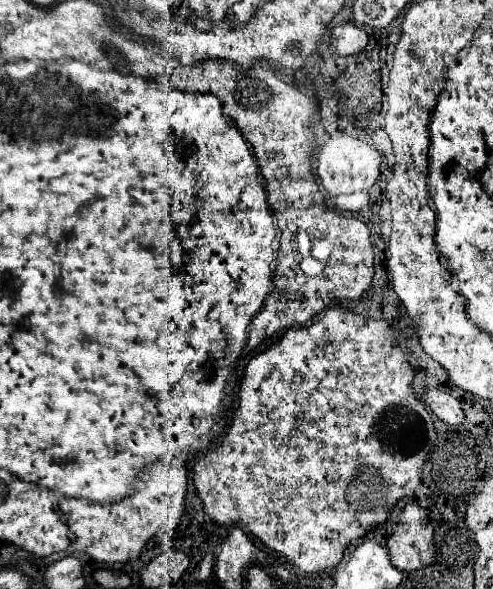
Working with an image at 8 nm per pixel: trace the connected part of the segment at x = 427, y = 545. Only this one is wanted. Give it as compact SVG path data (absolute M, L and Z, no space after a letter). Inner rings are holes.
M413 501L403 507L399 521L391 527L387 547L393 557L393 565L401 571L415 571L433 561L433 527L429 525L427 511Z

